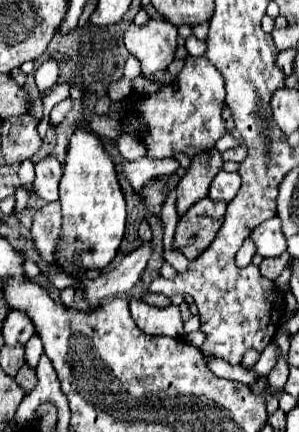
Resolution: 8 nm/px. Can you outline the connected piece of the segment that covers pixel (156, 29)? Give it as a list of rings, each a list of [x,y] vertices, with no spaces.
[[[151,19],[147,25],[131,23],[125,31],[127,51],[139,59],[141,75],[151,77],[157,71],[165,71],[175,59],[177,27],[167,19]]]

